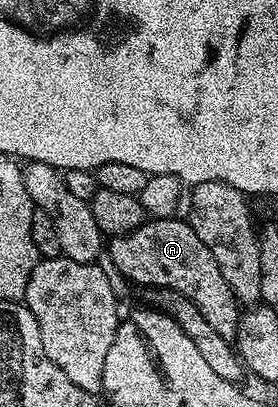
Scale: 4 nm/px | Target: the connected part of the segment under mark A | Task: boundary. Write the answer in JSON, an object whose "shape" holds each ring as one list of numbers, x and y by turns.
{"shape":[[177,216,150,219,125,237,113,238,108,252,114,268,141,287,174,290,191,301,218,334,228,339,237,338,240,302,234,298,224,275,220,275,220,267,216,267,212,251,204,247,204,239,196,235,189,220,178,220]]}

